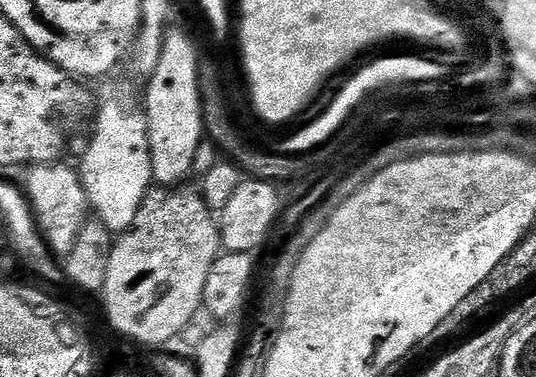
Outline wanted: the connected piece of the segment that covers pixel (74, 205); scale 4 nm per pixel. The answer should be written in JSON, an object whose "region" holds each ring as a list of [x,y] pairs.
{"region":[[[64,161],[38,163],[29,166],[24,173],[22,190],[32,207],[36,226],[48,242],[48,248],[53,255],[67,257],[70,249],[74,249],[74,241],[78,241],[78,233],[90,219],[90,206],[80,176],[72,167],[68,168]]]}

